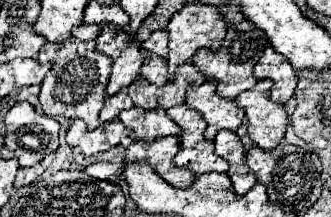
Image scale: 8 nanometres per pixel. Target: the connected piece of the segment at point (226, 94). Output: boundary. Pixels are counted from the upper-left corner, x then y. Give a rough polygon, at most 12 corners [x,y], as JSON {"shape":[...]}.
{"shape":[[250,21],[230,25],[218,51],[192,63],[234,101],[256,85],[252,69],[268,45]]}

